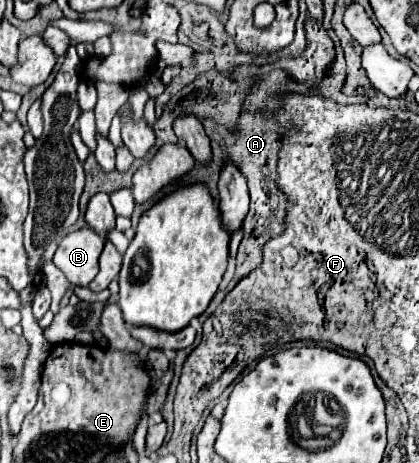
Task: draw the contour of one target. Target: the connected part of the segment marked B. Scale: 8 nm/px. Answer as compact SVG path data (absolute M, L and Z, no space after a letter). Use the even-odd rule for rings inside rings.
M85 226L59 242L53 262L73 286L87 286L99 272L99 254L103 246L105 238Z

